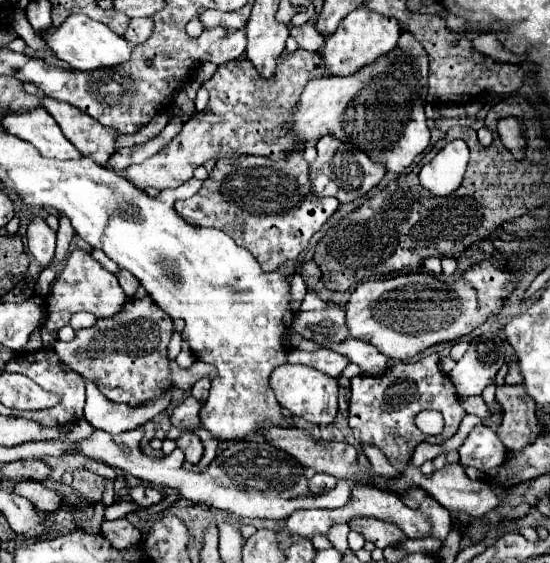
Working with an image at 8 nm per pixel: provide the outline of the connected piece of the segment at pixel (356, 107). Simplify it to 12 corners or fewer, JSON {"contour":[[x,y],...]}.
{"contour":[[404,31],[306,85],[288,125],[402,173],[430,143],[428,55]]}

